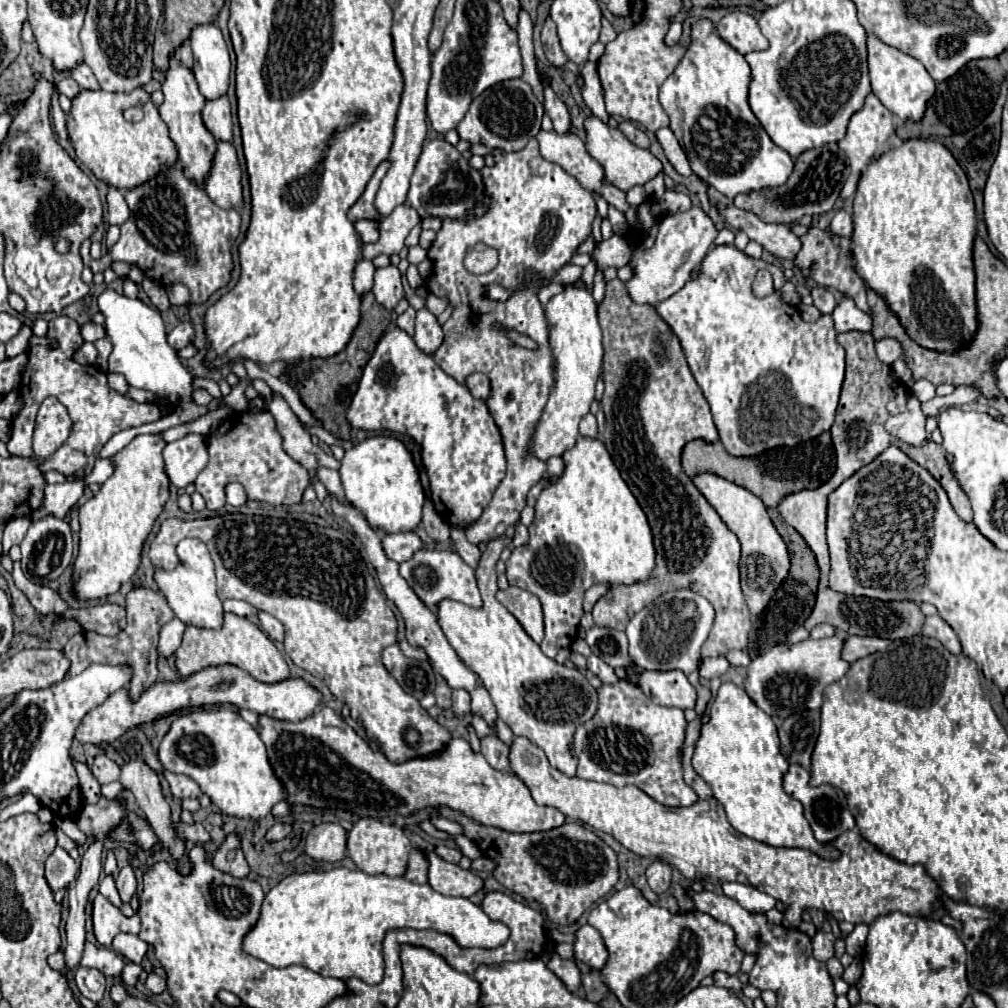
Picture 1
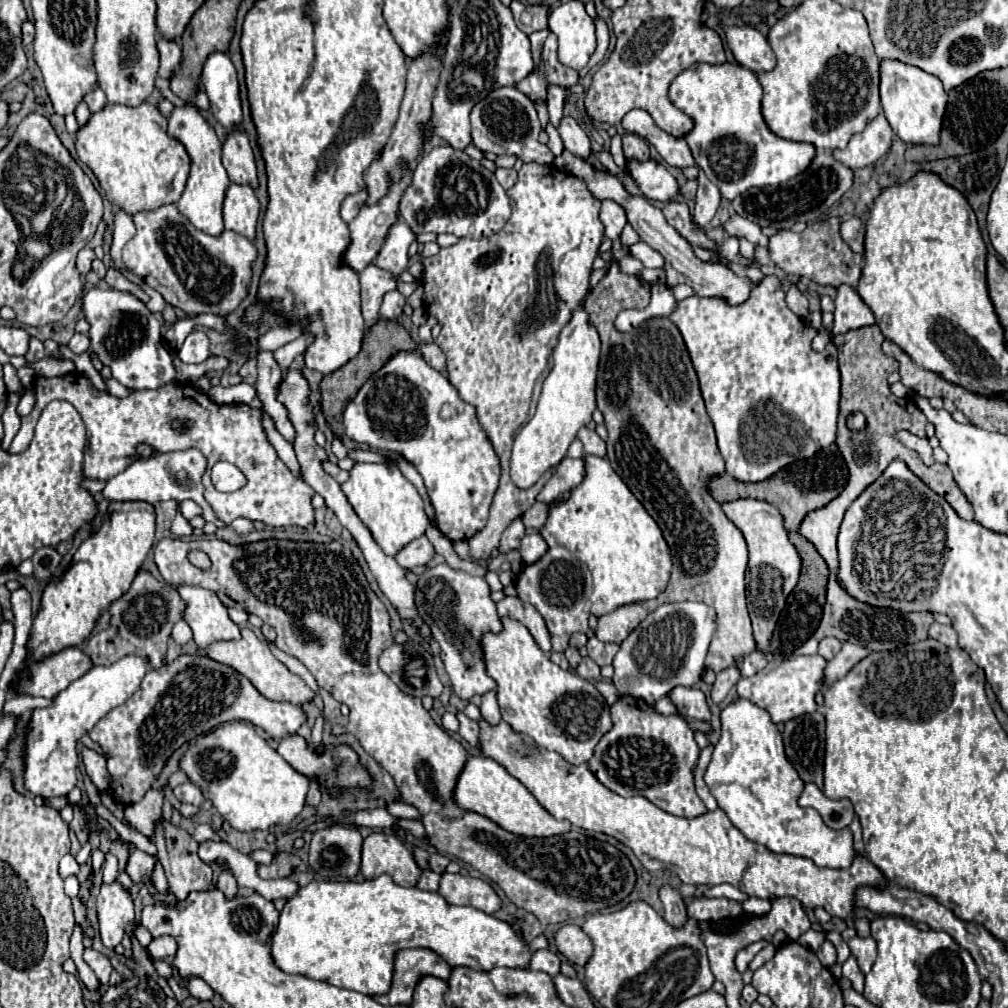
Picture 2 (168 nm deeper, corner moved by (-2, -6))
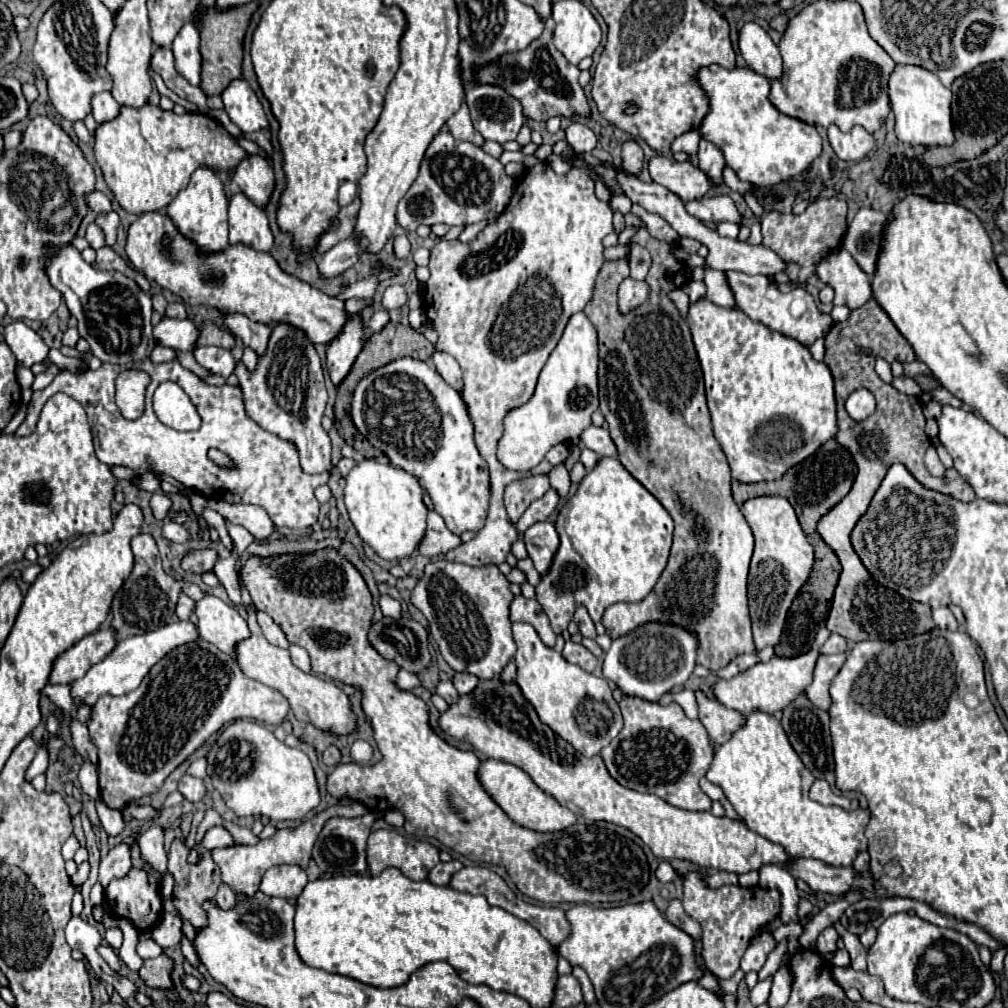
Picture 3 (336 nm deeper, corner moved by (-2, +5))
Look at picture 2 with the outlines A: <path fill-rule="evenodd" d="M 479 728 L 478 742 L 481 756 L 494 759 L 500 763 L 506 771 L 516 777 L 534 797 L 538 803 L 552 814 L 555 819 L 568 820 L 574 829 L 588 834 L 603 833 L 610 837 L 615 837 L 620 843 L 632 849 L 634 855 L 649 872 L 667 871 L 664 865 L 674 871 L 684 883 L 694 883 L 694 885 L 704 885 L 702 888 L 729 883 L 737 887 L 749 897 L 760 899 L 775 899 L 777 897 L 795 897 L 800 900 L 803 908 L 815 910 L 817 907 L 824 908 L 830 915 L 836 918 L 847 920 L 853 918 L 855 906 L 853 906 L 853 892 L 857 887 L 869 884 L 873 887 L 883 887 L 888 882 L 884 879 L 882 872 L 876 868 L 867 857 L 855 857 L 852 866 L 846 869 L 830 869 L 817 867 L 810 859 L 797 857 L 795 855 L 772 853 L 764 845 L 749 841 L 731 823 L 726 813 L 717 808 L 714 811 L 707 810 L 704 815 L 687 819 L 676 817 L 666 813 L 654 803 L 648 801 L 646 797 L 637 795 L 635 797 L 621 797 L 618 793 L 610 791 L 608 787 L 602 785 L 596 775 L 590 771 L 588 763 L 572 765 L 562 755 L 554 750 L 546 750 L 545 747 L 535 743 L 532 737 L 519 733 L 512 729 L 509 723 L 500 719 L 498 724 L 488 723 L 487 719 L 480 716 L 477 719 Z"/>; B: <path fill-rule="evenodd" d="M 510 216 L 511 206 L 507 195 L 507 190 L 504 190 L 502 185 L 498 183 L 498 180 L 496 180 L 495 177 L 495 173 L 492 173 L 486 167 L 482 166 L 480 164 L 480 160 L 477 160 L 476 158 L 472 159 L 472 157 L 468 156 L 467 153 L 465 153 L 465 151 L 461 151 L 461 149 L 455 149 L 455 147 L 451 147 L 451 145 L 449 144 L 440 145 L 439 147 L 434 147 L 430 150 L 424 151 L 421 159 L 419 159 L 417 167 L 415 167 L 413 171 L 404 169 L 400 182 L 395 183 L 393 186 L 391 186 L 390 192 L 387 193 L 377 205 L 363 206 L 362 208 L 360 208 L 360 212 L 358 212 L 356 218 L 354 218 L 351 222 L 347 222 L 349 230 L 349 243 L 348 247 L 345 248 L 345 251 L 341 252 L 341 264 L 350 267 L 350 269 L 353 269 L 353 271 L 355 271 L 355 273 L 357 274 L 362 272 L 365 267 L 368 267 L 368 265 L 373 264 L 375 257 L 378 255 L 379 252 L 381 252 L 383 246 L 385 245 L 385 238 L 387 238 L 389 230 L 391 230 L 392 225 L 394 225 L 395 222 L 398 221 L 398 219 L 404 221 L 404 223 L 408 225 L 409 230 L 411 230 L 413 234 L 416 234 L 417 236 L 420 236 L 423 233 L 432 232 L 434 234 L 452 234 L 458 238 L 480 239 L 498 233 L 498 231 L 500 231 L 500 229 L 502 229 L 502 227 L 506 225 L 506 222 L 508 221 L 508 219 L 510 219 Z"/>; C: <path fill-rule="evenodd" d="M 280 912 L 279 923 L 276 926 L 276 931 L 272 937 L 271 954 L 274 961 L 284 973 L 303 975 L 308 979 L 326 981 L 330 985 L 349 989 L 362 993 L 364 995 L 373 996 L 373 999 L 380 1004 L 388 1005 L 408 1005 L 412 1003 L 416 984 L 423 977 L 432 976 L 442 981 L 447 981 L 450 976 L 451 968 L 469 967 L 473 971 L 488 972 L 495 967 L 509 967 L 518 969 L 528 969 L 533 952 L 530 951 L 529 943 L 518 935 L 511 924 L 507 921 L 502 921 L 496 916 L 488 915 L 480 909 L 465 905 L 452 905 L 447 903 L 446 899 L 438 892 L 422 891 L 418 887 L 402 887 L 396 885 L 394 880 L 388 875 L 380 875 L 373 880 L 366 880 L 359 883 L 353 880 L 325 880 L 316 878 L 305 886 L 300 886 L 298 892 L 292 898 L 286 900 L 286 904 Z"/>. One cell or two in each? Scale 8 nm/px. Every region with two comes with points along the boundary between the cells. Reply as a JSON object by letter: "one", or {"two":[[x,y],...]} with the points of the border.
{"A":"one","B":{"two":[[412,171],[410,173],[410,181],[404,188],[397,204],[398,218]]},"C":{"two":[[450,968],[433,950],[425,947],[401,949],[394,956],[389,990],[373,996]]}}

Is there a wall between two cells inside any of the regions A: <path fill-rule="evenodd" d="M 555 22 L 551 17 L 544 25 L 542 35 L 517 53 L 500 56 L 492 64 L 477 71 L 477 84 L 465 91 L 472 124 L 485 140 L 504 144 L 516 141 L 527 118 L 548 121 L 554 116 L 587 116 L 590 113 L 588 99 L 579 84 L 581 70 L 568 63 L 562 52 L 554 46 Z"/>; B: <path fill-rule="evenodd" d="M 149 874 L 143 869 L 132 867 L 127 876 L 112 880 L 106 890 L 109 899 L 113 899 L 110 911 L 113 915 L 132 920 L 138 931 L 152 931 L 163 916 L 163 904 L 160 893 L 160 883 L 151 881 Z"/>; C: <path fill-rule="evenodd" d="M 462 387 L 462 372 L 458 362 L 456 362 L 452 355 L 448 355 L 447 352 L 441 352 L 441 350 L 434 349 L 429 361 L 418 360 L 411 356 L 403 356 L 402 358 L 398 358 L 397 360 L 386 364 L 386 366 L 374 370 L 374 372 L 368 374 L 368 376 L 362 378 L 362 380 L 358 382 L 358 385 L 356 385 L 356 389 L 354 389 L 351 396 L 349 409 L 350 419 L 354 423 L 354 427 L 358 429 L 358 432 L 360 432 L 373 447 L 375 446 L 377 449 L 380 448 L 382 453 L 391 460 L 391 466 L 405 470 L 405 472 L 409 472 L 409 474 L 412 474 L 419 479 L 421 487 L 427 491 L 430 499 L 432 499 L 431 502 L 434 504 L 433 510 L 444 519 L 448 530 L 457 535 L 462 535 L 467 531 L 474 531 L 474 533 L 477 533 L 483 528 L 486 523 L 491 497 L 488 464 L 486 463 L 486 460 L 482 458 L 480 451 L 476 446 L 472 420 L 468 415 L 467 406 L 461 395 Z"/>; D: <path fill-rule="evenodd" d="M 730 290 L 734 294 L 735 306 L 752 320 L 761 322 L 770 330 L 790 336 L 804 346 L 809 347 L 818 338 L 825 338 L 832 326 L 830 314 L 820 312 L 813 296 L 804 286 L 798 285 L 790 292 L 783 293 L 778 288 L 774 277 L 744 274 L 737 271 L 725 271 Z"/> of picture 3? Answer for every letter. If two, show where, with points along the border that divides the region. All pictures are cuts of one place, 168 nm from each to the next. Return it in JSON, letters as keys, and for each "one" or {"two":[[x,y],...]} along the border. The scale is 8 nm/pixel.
{"A":{"two":[[477,83],[494,83],[503,87],[519,101],[527,117]]},"B":"one","C":{"two":[[430,360],[430,363],[439,375],[460,392]]},"D":"one"}

